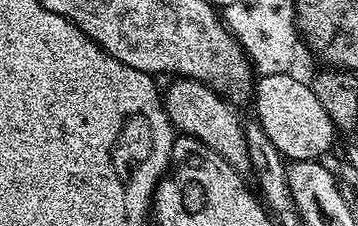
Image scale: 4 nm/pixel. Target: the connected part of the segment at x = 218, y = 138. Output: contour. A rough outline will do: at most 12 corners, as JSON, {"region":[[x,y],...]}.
{"region":[[176,78],[162,92],[179,135],[251,171],[244,120],[207,83]]}

